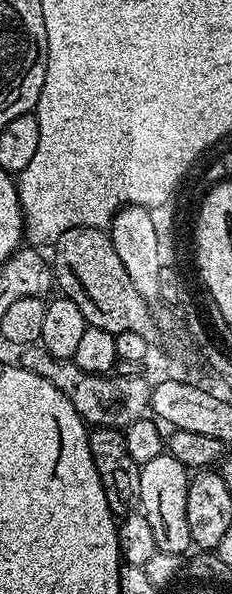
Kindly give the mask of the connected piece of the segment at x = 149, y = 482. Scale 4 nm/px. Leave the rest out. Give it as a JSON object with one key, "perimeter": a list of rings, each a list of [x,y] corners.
{"perimeter":[[[162,451],[156,458],[150,459],[149,462],[139,466],[139,495],[138,504],[149,519],[149,528],[153,531],[153,539],[157,539],[157,550],[161,552],[173,552],[183,555],[186,549],[192,548],[191,536],[189,535],[189,515],[185,515],[185,503],[189,499],[189,483],[191,477],[186,465],[181,464],[169,452]]]}

